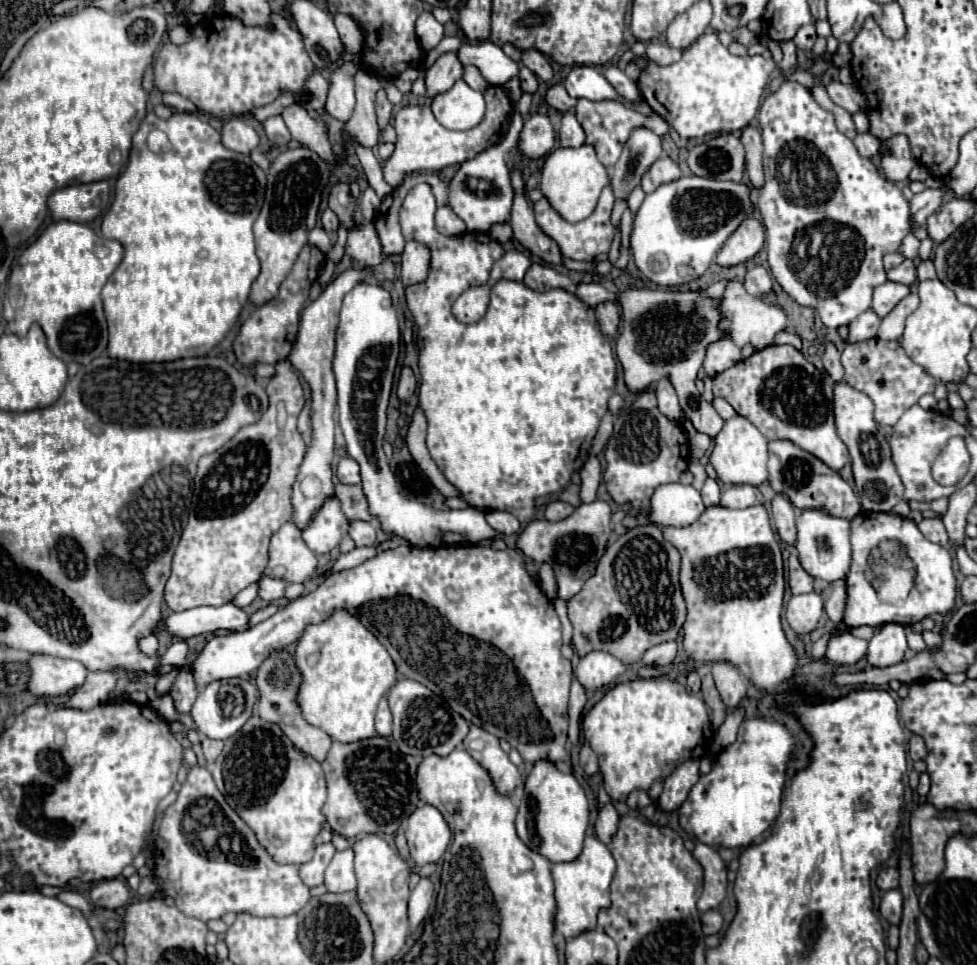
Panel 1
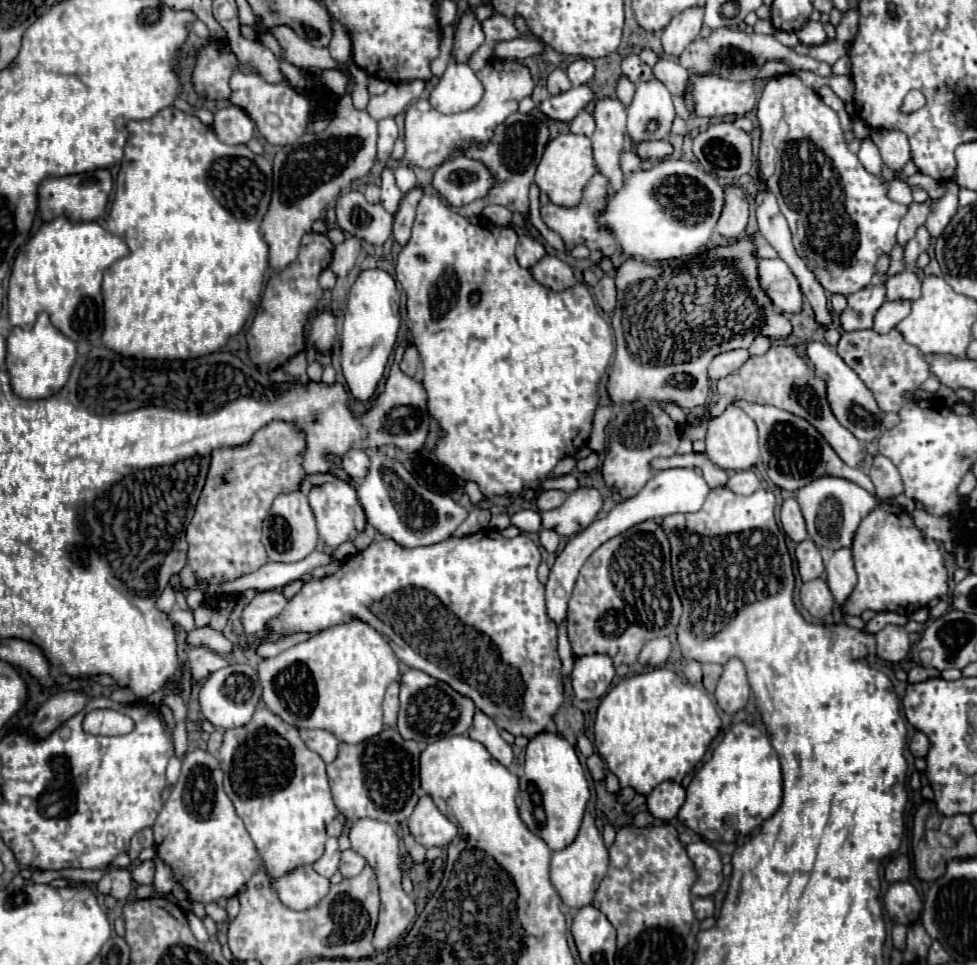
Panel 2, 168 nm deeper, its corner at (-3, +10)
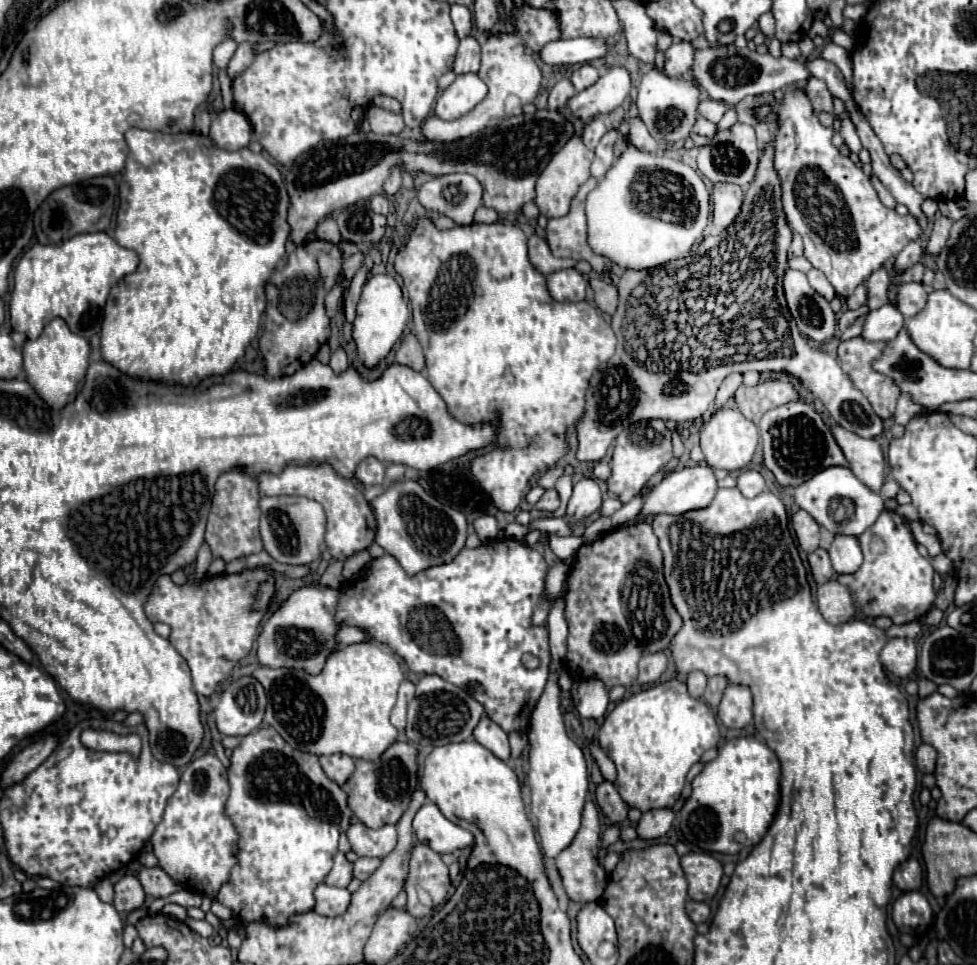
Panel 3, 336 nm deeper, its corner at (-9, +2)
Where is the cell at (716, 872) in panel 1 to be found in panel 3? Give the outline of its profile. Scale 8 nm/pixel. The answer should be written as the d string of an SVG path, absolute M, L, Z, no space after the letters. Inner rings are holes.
M690 852L682 856L680 864L684 868L688 880L688 896L692 900L704 902L718 892L722 880L722 864L714 856L706 852Z

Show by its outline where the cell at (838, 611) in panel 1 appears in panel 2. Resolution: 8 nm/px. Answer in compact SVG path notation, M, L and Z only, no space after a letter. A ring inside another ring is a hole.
M850 548L834 550L832 558L826 564L826 574L828 574L828 586L834 594L836 604L842 604L848 598L848 594L852 592L852 588L856 586L852 550Z

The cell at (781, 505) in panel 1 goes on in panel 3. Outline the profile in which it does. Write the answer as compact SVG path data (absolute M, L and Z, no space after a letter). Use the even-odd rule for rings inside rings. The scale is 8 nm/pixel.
M798 510L796 514L792 514L792 526L800 548L806 552L814 552L820 542L820 526L814 522L814 518L808 512Z

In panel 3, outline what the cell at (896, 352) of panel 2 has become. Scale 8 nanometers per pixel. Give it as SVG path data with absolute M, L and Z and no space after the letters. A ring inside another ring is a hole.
M858 336L858 338L852 338L852 340L840 342L840 346L838 346L838 362L842 364L842 370L850 376L854 386L858 390L862 390L862 394L870 400L874 412L880 418L892 418L894 410L896 410L896 400L900 398L900 388L890 376L884 376L884 374L880 374L880 372L876 372L872 368L872 362L878 360L884 354L884 348L886 348L884 342L868 342L862 336Z

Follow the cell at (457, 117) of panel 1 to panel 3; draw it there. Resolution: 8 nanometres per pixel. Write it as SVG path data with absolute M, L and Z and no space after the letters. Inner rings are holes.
M460 74L456 80L438 96L436 100L436 116L442 120L456 120L470 110L474 110L488 94L486 84L478 78L478 74Z

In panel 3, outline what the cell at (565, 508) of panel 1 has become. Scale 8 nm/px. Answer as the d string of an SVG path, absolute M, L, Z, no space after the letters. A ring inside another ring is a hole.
M554 488L546 490L544 496L534 504L534 508L540 512L554 512L554 510L558 510L558 506L560 506L560 498L558 498L558 492Z

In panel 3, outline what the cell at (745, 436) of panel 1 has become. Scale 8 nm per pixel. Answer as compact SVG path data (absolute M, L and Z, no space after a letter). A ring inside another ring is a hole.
M722 408L718 410L704 426L700 432L700 446L706 456L706 462L710 468L718 470L728 470L728 472L738 472L744 470L752 464L752 458L756 454L760 442L760 432L754 422L742 416L736 408Z

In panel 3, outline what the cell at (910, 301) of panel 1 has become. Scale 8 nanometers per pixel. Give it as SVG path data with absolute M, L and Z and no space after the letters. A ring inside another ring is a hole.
M884 304L876 310L870 310L862 330L862 338L870 342L890 342L904 328L904 316L894 304Z

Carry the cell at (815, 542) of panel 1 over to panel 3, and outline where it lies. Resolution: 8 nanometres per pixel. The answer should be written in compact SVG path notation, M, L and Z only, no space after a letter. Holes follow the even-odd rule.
M826 468L826 472L818 472L818 476L812 476L806 484L800 484L794 490L794 500L832 536L842 534L856 538L870 528L884 510L882 496L866 488L850 468Z

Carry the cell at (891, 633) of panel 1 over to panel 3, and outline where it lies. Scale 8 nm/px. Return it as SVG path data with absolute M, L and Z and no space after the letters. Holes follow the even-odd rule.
M890 638L886 646L882 648L880 660L886 670L890 670L894 676L906 678L916 668L916 644L912 638Z

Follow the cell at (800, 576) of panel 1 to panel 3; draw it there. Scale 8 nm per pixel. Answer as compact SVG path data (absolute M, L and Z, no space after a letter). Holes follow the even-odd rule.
M818 548L812 554L808 554L808 562L810 562L810 572L812 572L816 584L824 584L824 582L828 582L828 580L832 580L836 576L826 550Z

